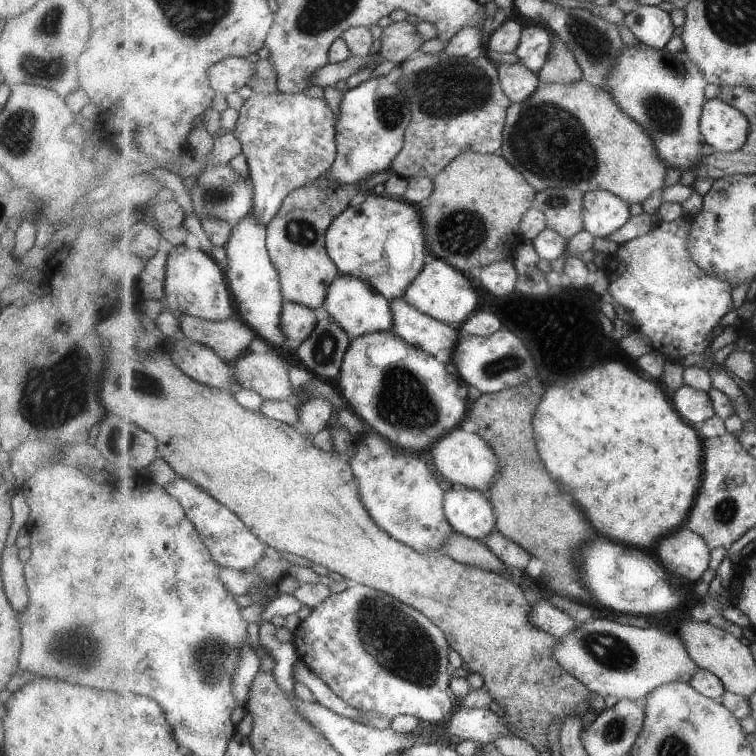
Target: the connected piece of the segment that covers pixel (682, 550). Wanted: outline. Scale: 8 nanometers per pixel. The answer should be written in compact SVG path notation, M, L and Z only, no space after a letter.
M682 526L661 539L653 554L668 572L697 583L709 570L712 550L700 534Z

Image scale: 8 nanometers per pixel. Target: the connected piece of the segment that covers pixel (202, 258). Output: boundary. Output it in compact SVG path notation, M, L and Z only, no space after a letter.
M185 244L174 246L167 260L166 274L166 302L167 309L176 314L189 314L203 320L227 320L227 318L238 318L237 305L232 293L229 279L226 277L225 269L217 262L210 253L196 248L188 248Z

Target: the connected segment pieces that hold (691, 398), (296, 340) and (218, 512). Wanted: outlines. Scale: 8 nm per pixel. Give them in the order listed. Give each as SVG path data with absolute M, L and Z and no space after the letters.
M681 386L677 392L672 394L674 407L680 415L695 426L707 422L709 418L717 416L713 402L709 394L702 390L697 390L692 386Z
M285 301L285 310L281 314L281 328L283 334L289 338L288 344L296 347L305 342L319 324L321 313L305 304Z
M175 478L166 486L167 492L181 502L189 520L197 526L205 546L213 554L213 560L219 566L235 568L235 570L253 570L265 558L266 543L259 538L250 528L227 506L223 506L217 498L207 490L201 490L195 482L187 478Z

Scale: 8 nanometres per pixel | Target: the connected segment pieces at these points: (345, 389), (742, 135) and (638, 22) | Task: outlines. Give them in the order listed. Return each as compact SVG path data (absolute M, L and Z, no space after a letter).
M389 330L389 333L363 334L352 339L349 345L341 367L339 386L357 416L363 418L389 442L393 442L398 450L403 448L411 453L428 453L436 442L459 427L467 414L467 400L459 396L459 384L449 378L447 366L443 360L439 362L437 357L417 346L411 346L394 330Z
M714 98L705 103L700 128L705 143L715 151L731 153L747 144L751 123L737 107Z
M640 6L626 14L622 22L641 42L653 48L665 48L675 36L671 14L659 6Z

